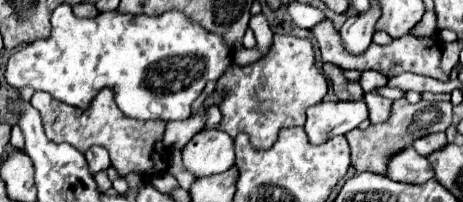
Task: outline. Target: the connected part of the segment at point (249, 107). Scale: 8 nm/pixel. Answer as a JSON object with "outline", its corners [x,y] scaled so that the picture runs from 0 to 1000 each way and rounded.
{"outline":[[[596,168],[570,297],[527,337],[501,317],[501,337],[471,396],[471,436],[492,446],[475,515],[484,574],[475,644],[492,653],[501,683],[518,653],[536,653],[544,723],[570,743],[596,703],[596,653],[605,634],[657,614],[661,545],[704,475],[708,406],[678,317],[678,238],[670,198]]]}

